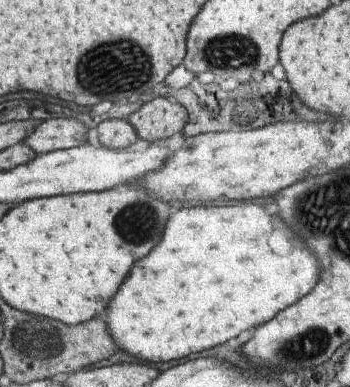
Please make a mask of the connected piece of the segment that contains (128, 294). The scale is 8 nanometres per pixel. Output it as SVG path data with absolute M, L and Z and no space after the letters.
M240 201L236 205L222 205L222 207L197 206L178 209L177 212L170 213L165 233L162 235L164 235L164 239L146 257L136 261L130 276L124 281L115 297L108 301L107 309L103 312L103 316L107 320L108 331L112 334L112 339L118 348L117 351L135 359L138 358L140 361L168 363L168 361L184 359L184 357L202 353L206 349L212 349L216 345L222 345L230 339L238 337L242 331L268 323L277 313L308 295L320 279L321 261L318 261L318 257L308 249L308 245L300 237L296 237L292 233L292 229L278 215L270 215L264 209L264 205L259 206L250 201Z

